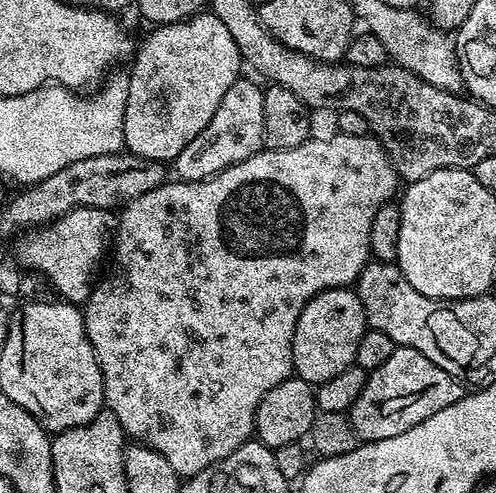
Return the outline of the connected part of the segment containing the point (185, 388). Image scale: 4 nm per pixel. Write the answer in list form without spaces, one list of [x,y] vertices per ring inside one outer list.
[[[331,133],[328,139],[312,137],[293,149],[258,151],[253,157],[201,181],[165,182],[122,208],[113,236],[115,268],[111,275],[104,274],[96,282],[81,310],[87,336],[101,369],[106,410],[117,417],[124,436],[157,449],[157,453],[161,453],[161,457],[165,457],[165,461],[169,461],[181,477],[190,477],[209,469],[217,461],[229,457],[229,453],[233,453],[242,443],[248,442],[255,429],[255,414],[257,405],[261,405],[261,397],[265,397],[273,385],[281,385],[281,381],[292,378],[295,370],[293,333],[297,329],[301,309],[305,309],[317,293],[328,291],[330,287],[350,288],[358,280],[372,258],[369,229],[373,225],[373,217],[381,205],[392,202],[394,195],[391,194],[400,183],[385,149],[374,135],[368,133],[361,137],[349,137]]]

